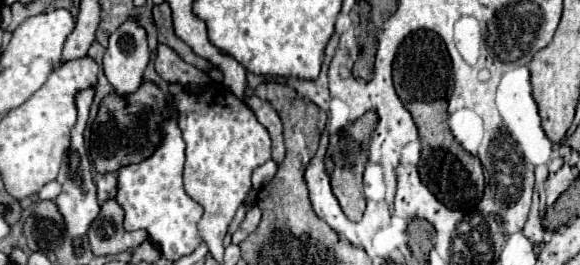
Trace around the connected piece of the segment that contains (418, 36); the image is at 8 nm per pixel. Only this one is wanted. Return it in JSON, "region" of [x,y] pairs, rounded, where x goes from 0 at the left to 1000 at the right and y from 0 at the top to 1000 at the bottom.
{"region":[[[716,117],[688,170],[678,230],[678,313],[688,374],[712,434],[726,525],[722,660],[740,721],[774,789],[812,796],[833,736],[833,638],[822,592],[802,570],[774,494],[771,381],[781,351],[778,215],[764,147],[747,117]]]}

